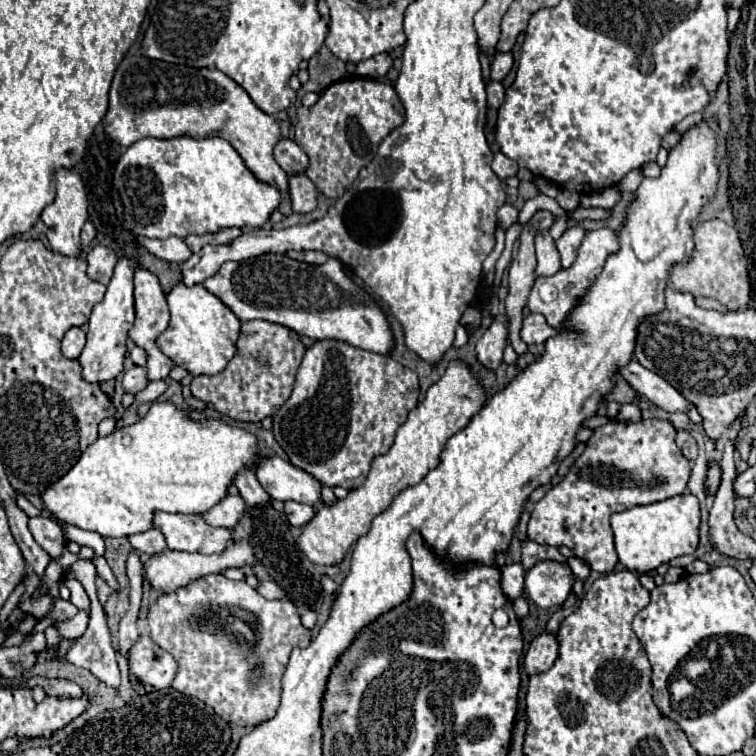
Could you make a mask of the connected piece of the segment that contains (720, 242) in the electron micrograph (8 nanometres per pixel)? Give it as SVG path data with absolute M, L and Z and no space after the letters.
M697 221L693 223L695 251L693 259L685 265L675 265L671 271L671 285L681 293L691 293L693 297L713 297L727 305L729 311L743 309L749 301L749 277L747 263L743 257L743 247L737 229L725 221Z

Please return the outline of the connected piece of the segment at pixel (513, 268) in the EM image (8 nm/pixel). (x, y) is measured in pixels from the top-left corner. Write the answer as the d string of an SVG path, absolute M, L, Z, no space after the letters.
M537 211L531 221L523 227L519 235L519 253L509 265L509 295L505 301L507 313L509 313L509 341L515 351L527 351L527 343L519 337L521 331L521 311L527 303L529 291L533 287L533 281L537 279L535 275L535 249L533 249L533 239L539 231L549 229L553 225L553 215L549 211Z

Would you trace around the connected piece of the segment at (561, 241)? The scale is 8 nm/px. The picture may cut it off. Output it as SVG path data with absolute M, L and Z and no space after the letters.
M569 227L559 239L557 239L557 249L561 253L561 265L565 269L565 265L571 265L577 257L577 249L585 237L585 229L583 227Z

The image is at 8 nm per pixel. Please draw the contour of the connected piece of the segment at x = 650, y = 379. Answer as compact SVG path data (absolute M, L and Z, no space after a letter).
M631 361L629 365L619 369L619 375L631 383L631 387L653 401L657 407L669 413L687 413L693 405L663 377L645 369L639 361Z

